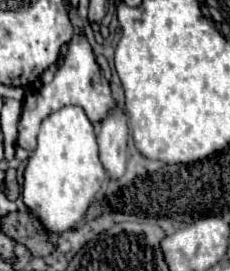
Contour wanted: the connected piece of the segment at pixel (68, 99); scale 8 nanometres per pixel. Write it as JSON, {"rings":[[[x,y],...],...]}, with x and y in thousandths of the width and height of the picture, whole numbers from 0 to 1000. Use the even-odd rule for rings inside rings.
{"rings":[[[343,125],[300,155],[283,229],[248,258],[239,288],[213,310],[187,310],[161,339],[100,362],[100,413],[91,413],[91,443],[83,443],[74,539],[109,546],[117,561],[143,561],[161,539],[161,487],[170,487],[187,435],[204,435],[230,406],[257,406],[265,391],[300,391],[300,384],[352,391],[378,413],[378,428],[396,435],[396,450],[439,450],[439,435],[457,435],[457,421],[474,421],[474,406],[500,384],[474,303],[439,273],[439,251],[413,221],[396,162],[378,155],[370,133],[343,133]]]}

